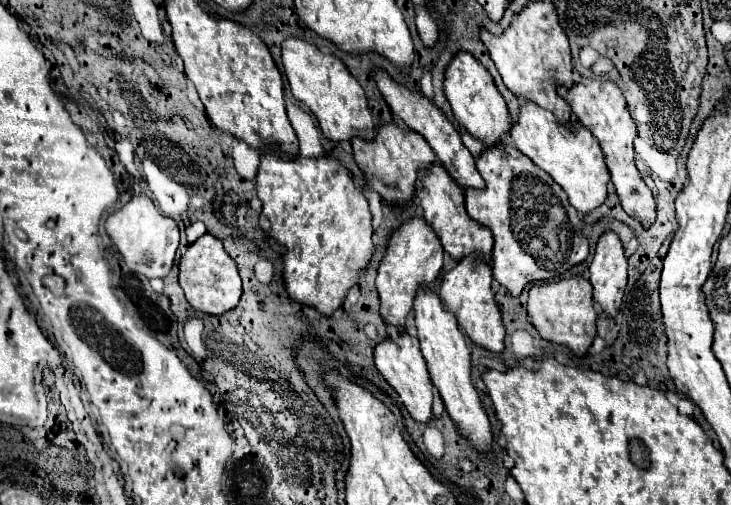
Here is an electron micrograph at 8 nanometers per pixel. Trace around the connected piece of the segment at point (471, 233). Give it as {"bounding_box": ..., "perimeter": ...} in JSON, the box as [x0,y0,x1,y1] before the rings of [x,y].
{"bounding_box":[416,164,494,260],"perimeter":[[[432,164],[426,170],[418,172],[416,194],[420,196],[420,204],[422,204],[426,222],[434,228],[444,250],[450,252],[450,256],[460,260],[468,254],[480,252],[484,256],[484,260],[490,258],[492,244],[494,244],[492,232],[468,216],[468,212],[464,208],[464,190],[456,184],[456,180],[452,180],[452,176],[448,176],[448,170],[442,164]]]}

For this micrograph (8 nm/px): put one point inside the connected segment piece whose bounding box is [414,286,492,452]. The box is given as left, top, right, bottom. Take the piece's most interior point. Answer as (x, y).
(444, 346)

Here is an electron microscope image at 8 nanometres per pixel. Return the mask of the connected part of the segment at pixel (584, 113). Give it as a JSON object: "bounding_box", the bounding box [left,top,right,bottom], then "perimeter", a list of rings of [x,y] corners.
{"bounding_box":[558,78,656,228],"perimeter":[[[582,78],[580,84],[574,84],[572,88],[558,88],[558,94],[570,102],[572,106],[572,114],[594,134],[594,138],[598,140],[604,158],[606,158],[606,166],[610,170],[614,188],[620,196],[620,204],[622,208],[638,218],[646,228],[654,222],[656,218],[656,204],[654,204],[654,196],[650,192],[650,188],[644,184],[644,180],[640,178],[640,172],[634,166],[634,138],[636,138],[636,124],[630,118],[630,112],[626,108],[626,100],[624,94],[620,92],[618,84],[614,84],[612,80],[594,80],[594,78]]]}

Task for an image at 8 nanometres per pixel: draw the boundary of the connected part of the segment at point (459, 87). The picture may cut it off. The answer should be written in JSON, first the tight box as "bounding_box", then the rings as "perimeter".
{"bounding_box":[444,52,510,144],"perimeter":[[[458,52],[446,66],[444,94],[460,126],[464,126],[472,136],[480,138],[484,144],[498,144],[502,134],[510,130],[510,114],[504,98],[496,90],[490,72],[470,52]]]}

